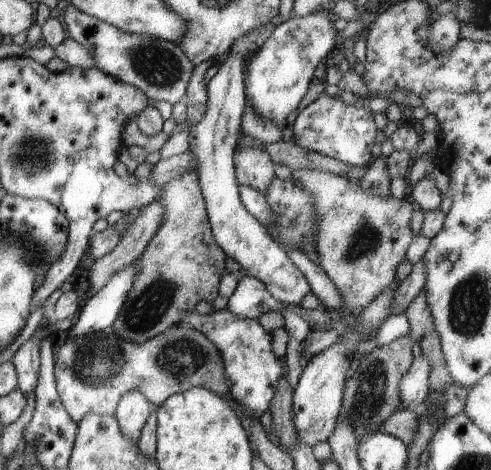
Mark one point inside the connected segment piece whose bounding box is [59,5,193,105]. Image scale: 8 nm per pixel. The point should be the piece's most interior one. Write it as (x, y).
(160, 68)

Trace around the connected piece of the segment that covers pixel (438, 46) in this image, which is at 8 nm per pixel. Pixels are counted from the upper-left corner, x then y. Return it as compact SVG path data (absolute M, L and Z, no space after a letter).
M435 14L427 28L427 44L436 53L448 52L460 40L460 26L455 14Z

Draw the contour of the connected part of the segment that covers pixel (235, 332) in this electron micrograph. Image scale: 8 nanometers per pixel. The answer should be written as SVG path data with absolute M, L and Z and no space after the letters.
M195 310L188 312L181 321L184 326L198 329L208 336L223 354L227 377L231 384L230 395L242 406L246 406L252 418L259 419L271 409L275 396L278 394L280 380L286 372L286 358L274 356L272 352L272 336L260 325L257 319L234 316L230 310L212 310L200 315Z

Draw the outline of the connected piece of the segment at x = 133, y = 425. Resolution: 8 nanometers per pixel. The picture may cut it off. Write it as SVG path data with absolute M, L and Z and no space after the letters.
M128 390L127 395L120 400L118 410L115 412L123 433L132 441L138 442L143 428L154 411L151 401L140 390Z

